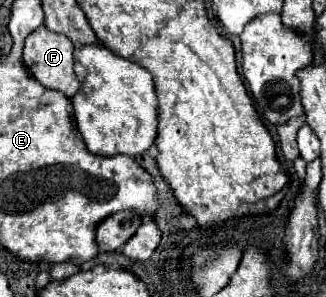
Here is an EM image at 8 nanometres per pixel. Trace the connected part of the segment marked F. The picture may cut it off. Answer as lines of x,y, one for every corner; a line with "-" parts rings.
40,26
34,30
24,44
24,64
32,72
36,80
40,80
50,90
60,90
68,98
72,98
78,92
78,82
74,74
74,46
68,36
50,32
46,26

